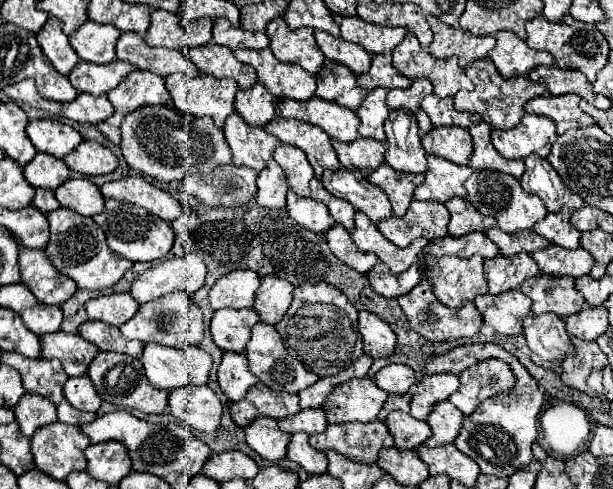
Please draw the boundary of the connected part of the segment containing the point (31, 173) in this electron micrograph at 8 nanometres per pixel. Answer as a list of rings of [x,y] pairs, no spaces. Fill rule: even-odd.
[[[36,154],[32,162],[24,166],[24,176],[30,186],[34,188],[46,188],[46,190],[56,190],[68,180],[68,166],[64,160],[48,156],[48,154]]]

